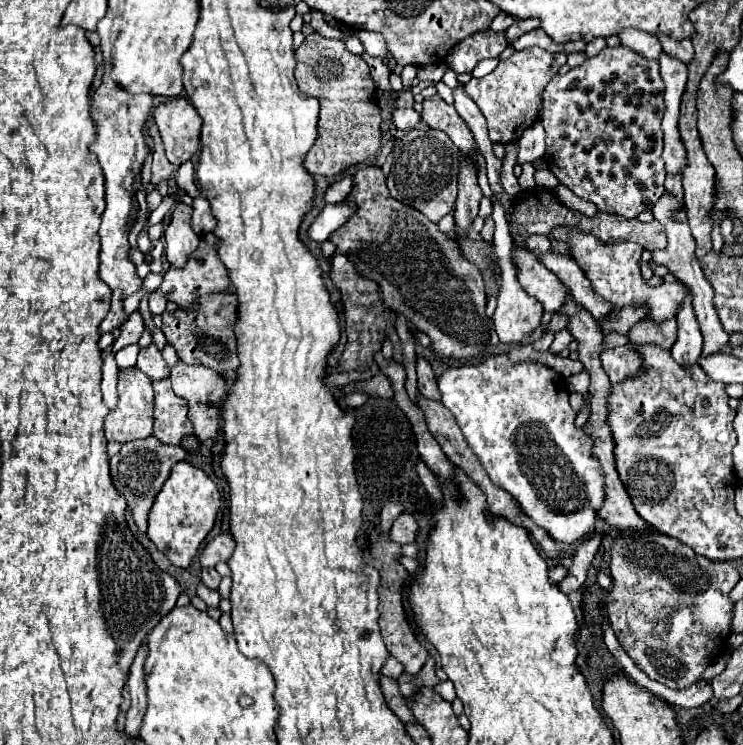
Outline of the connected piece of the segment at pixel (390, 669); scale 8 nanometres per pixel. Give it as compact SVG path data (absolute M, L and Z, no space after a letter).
M387 656L385 666L383 666L383 674L397 678L401 672L403 672L403 666L401 666L401 664L399 664L399 662L397 662L393 656Z

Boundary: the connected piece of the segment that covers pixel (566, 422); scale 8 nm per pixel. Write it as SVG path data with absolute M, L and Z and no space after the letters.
M505 354L487 358L477 366L451 368L439 376L441 402L455 416L463 436L481 460L493 484L511 492L525 514L545 528L557 542L579 542L593 532L597 510L605 500L605 474L593 458L593 438L585 426L577 428L577 412L569 404L567 382L561 374L539 362L511 364Z

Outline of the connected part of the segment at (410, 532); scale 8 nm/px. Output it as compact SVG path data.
M403 512L403 514L395 520L395 524L393 524L393 528L391 528L391 538L393 538L393 542L397 542L397 544L409 544L409 542L415 542L417 530L419 530L419 524L417 524L417 520L413 518L413 514Z

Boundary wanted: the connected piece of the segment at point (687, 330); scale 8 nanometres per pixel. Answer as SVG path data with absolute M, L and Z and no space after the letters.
M687 296L685 302L681 304L677 312L677 324L679 324L679 334L677 334L675 346L671 348L671 356L677 364L691 366L697 362L701 354L701 346L703 346L701 330L691 306L691 296Z

